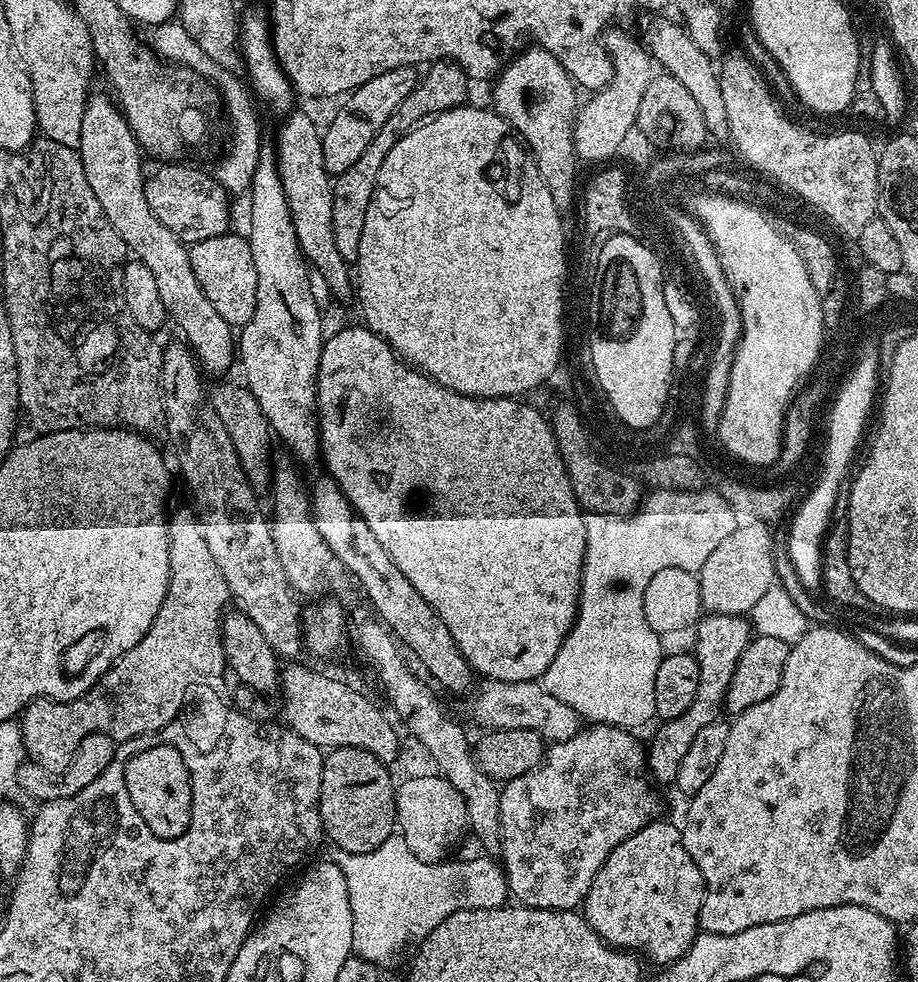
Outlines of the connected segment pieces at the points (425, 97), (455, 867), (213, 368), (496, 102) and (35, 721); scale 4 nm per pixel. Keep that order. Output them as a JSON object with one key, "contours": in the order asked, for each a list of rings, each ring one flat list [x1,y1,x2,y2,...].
{"contours":[[[433,60,427,65,426,71,420,77,420,83,402,98,402,102,394,109,394,114,386,118,382,130,374,134,370,146,362,153,362,158,350,166,341,176,332,181,332,201,334,202,334,243,342,258,354,262,358,258,358,245,362,243,362,226,366,226,366,210,372,201,372,195,378,182,378,170,382,170,382,162,386,162,386,154,394,150,394,142,406,138,410,130,429,120,431,116,442,114,446,110,463,108,469,103,468,84,470,77,464,73,459,64,450,60]],[[399,834,386,838,378,850,366,854,350,854,337,847,331,851,330,859,342,870,350,896,353,953,377,966,394,959,404,944,419,945,434,926,446,922,461,906,503,908,510,900,508,875,488,854,457,864,427,864,414,856]],[[89,95,82,114,82,130,80,131,80,161,82,170,86,170,86,182,90,182,90,190,94,190,94,198,102,206,110,226,124,240,129,253,135,259,140,260,146,266,150,266,150,274,154,274,154,282,158,286,158,295,162,298,162,306,166,306,168,320,176,323,184,331,183,339,191,348,193,355,199,360,205,373,213,372,216,378,223,377,238,356,238,344,234,339,234,328,214,310,210,298,206,298,202,286,198,286,198,278,194,278,194,266,190,266,189,245,182,243,171,230,166,230,158,218,154,218,154,210,150,210,150,202,146,202,146,190,144,181,146,172,140,169,140,156,142,149,136,136,130,130,124,113,114,103,113,97]],[[529,46,522,52,517,52,512,61,501,70,499,76,495,77,492,88,491,107,498,115,503,116,508,122,508,127,513,133,517,132,522,139,528,143,528,148,532,151,531,163,536,165,536,169,542,174,546,186,550,190,550,198,561,210,568,210,572,204,572,199,577,199,578,186,576,190,576,143,574,142,574,128,576,126,576,114,578,111,578,89,572,75,565,70,562,62,554,58,545,48]],[[180,508,174,512,167,517,172,567,168,593,142,642,116,659,110,670,106,670,106,674,102,674,99,682,86,690,86,694,73,700,32,700,19,717,25,757,36,763,41,772,49,777,55,778,65,772,74,758,74,750,78,750,78,742,82,742,86,734,106,734,117,742,129,742,137,732,144,732,144,729,159,734,164,726,178,716,176,708,182,705,180,697,188,684,193,681,219,683,220,667,225,663,220,621,226,615,227,604,230,604,226,578,222,578,222,570,218,570,214,562,210,546,206,546,206,538,195,511,188,509,187,512]]]}

